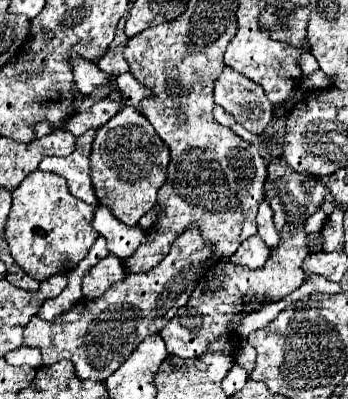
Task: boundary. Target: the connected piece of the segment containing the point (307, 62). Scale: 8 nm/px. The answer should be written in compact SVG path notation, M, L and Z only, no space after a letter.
M304 52L304 54L300 54L300 60L298 60L300 64L300 70L302 70L302 74L306 76L306 74L310 74L310 72L314 72L316 68L318 68L318 62L316 62L316 58L310 54L310 52Z

